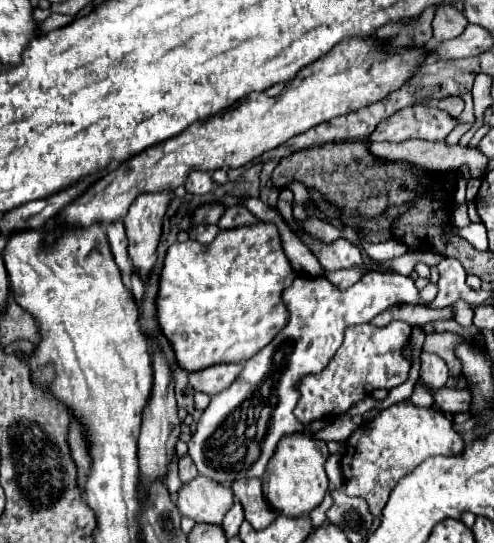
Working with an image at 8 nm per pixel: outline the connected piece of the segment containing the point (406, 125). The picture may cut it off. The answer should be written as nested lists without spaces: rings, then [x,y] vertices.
[[[430,104],[408,106],[394,112],[390,118],[378,122],[376,130],[370,134],[370,142],[404,142],[412,138],[438,142],[454,130],[458,122],[440,108]]]

